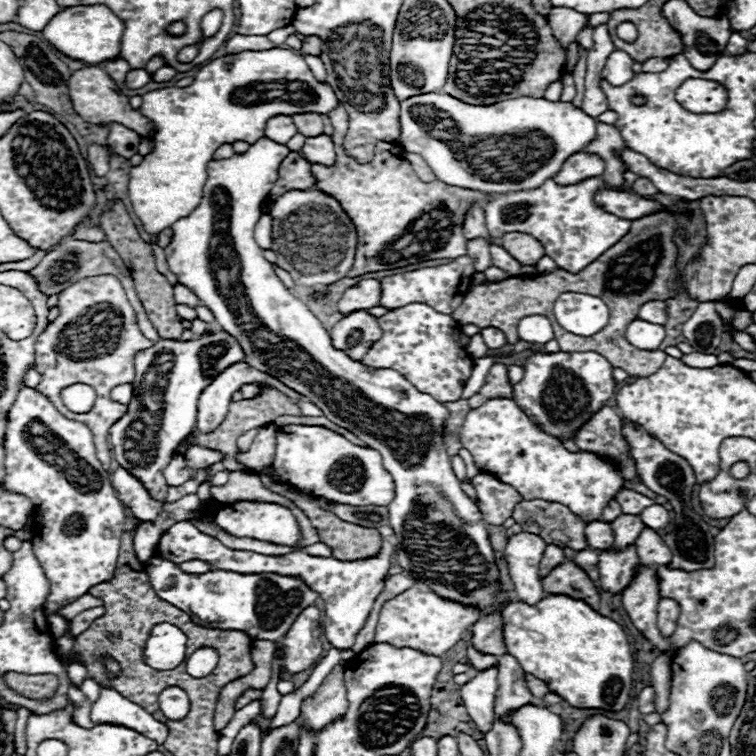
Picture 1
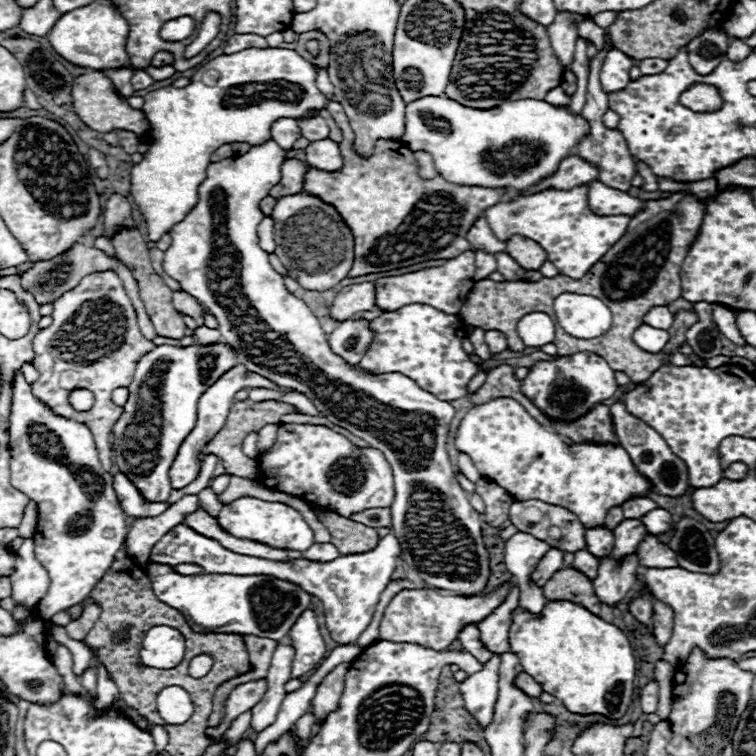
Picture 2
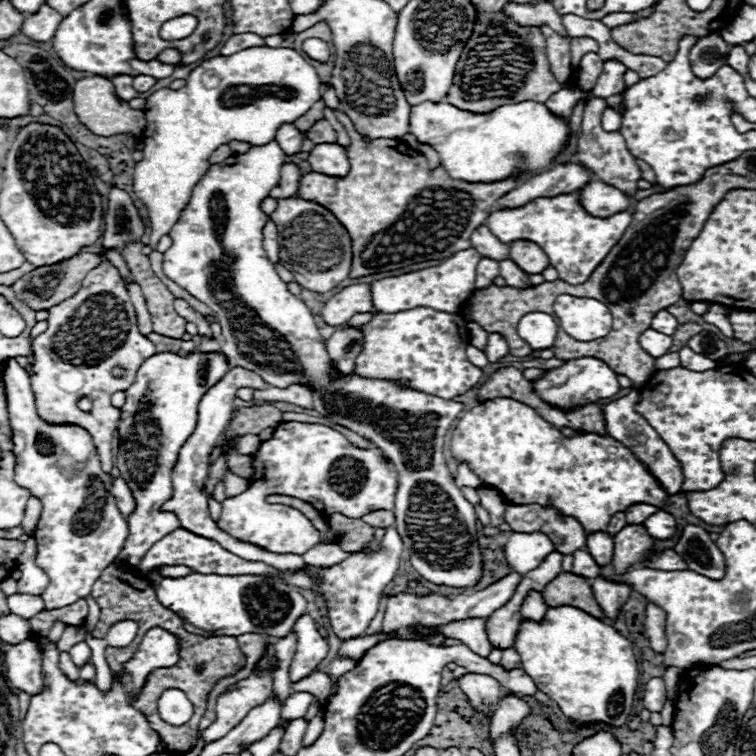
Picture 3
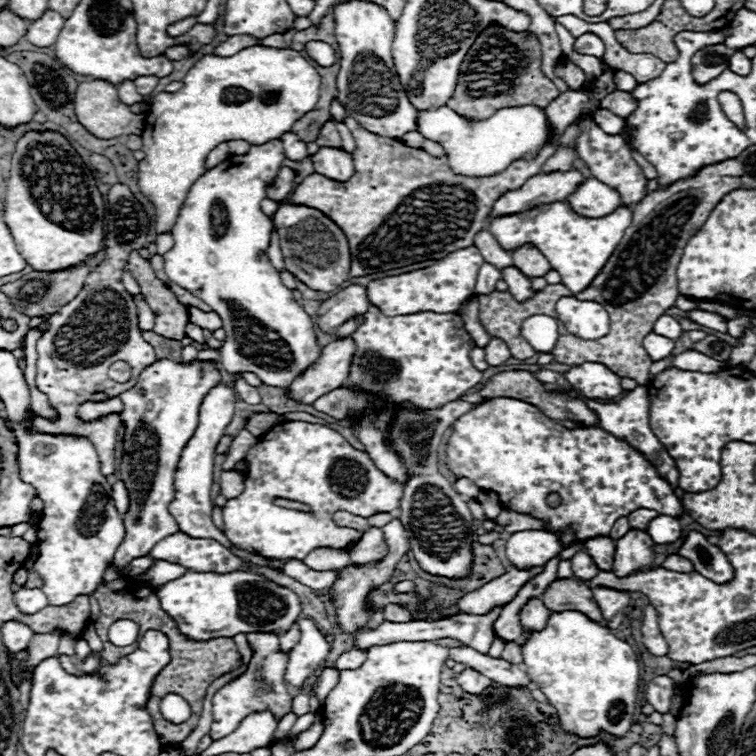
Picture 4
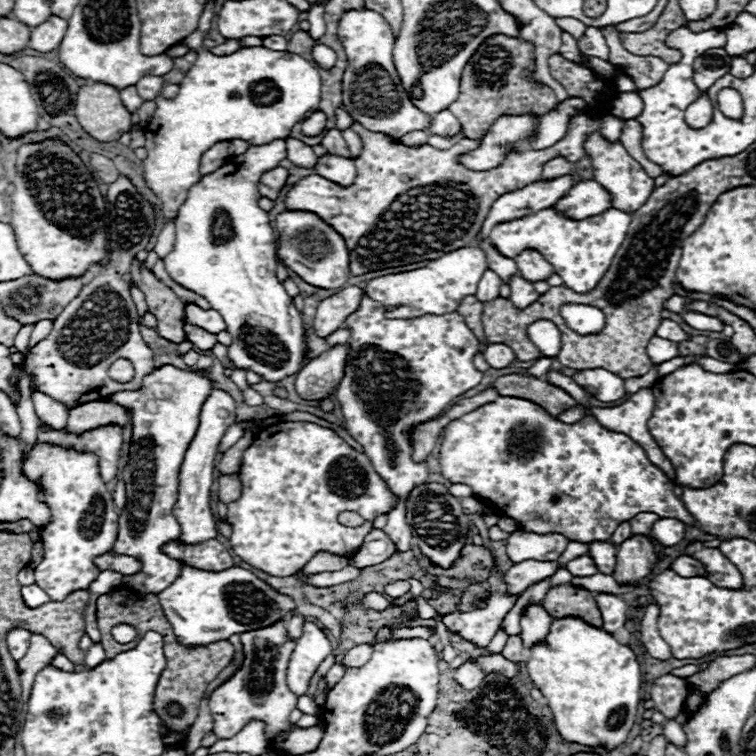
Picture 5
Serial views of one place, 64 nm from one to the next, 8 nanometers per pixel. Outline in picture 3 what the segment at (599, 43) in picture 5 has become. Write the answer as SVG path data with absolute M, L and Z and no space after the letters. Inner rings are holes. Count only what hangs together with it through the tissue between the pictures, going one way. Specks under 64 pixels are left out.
M572 38L572 46L570 46L570 52L572 52L572 66L578 68L578 62L580 58L589 52L597 53L599 49L598 42L594 38Z

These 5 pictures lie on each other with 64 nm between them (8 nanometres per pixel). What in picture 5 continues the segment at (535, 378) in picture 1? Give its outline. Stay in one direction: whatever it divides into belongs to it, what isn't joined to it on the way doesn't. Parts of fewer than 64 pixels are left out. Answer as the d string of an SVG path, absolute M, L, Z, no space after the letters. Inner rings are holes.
M580 370L576 376L572 376L574 382L578 382L586 392L600 398L600 402L616 402L626 396L624 390L624 378L608 372L608 370Z

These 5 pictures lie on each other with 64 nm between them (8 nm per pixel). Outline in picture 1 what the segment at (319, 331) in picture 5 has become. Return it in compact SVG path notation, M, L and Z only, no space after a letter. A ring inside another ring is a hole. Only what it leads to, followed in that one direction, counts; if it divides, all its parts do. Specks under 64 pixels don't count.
M362 280L360 284L348 288L340 302L338 302L338 312L342 316L358 312L358 310L370 310L380 304L380 280Z

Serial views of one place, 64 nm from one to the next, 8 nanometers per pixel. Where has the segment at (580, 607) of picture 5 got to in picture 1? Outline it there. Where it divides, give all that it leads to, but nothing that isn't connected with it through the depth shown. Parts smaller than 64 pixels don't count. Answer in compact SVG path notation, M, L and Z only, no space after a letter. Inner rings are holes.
M564 562L562 566L556 566L556 570L552 570L542 580L542 586L546 594L562 594L574 600L584 600L596 612L600 608L598 588L582 568L574 566L574 562Z

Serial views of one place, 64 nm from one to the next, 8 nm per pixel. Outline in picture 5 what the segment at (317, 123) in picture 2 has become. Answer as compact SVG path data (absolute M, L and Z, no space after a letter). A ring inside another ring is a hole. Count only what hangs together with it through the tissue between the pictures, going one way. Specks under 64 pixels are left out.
M338 128L334 130L328 130L324 134L324 140L322 140L322 146L330 152L330 154L336 154L336 156L342 156L342 158L354 158L342 138L342 132Z

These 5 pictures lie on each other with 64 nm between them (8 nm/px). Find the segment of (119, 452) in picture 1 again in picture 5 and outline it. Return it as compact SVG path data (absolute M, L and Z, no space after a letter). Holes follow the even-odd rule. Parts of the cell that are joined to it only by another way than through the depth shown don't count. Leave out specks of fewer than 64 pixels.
M162 366L148 374L142 382L142 390L116 392L112 402L132 408L132 448L130 462L122 472L126 482L128 502L118 516L118 538L114 552L130 554L138 558L142 568L122 578L120 588L134 590L140 598L146 594L160 594L180 574L180 562L162 552L162 546L180 538L180 524L172 516L172 508L178 500L178 474L184 462L184 454L196 434L202 404L212 392L210 380L196 372L178 370L174 366Z

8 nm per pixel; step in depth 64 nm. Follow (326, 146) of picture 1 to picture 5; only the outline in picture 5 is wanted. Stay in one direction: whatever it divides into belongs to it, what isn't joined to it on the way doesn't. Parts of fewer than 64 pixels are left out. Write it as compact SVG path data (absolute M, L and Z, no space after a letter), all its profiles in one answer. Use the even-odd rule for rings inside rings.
M328 154L318 160L316 174L330 182L336 182L338 186L352 186L356 178L356 166L354 166L354 160Z

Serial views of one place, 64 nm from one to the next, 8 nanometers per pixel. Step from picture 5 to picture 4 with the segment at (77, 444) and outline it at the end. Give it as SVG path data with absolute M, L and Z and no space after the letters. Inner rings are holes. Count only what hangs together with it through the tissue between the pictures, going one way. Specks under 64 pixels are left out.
M112 184L108 190L108 210L106 210L106 238L104 238L104 260L96 268L96 272L86 276L84 288L78 292L74 300L70 300L58 314L52 314L50 328L38 338L38 362L36 362L36 386L44 392L52 406L58 408L60 418L56 422L44 420L40 416L34 418L34 426L38 432L46 434L70 434L82 436L92 442L100 456L100 468L104 476L116 472L114 462L114 446L116 434L121 426L119 414L102 417L96 422L80 422L76 418L76 408L86 402L104 402L112 396L126 392L138 384L140 372L154 364L156 354L154 348L142 338L138 328L138 308L132 296L124 290L122 272L128 264L128 256L132 250L146 248L146 238L150 230L150 218L140 202L136 202L134 194L126 184ZM116 360L126 360L132 366L132 378L124 384L108 378L108 368Z

